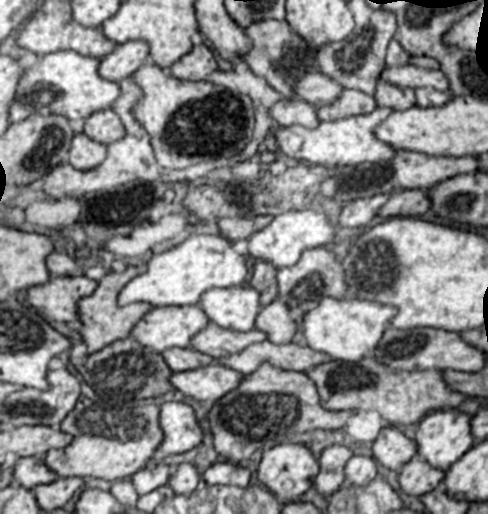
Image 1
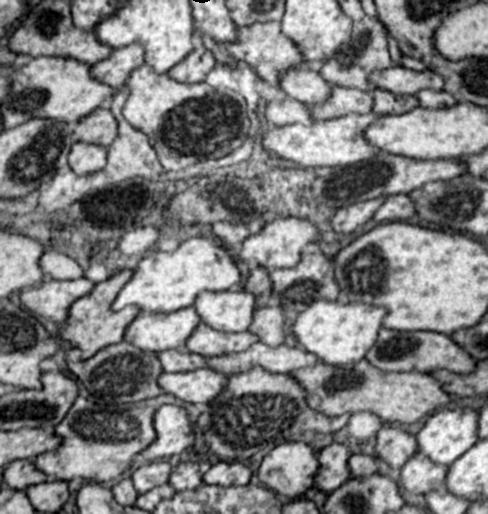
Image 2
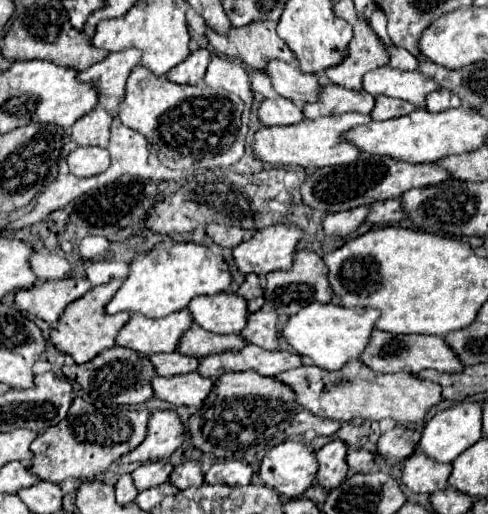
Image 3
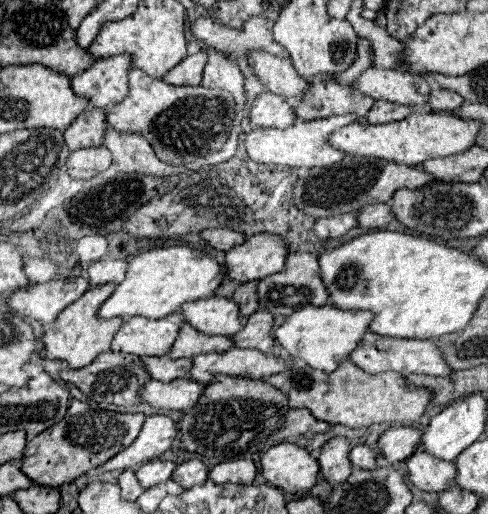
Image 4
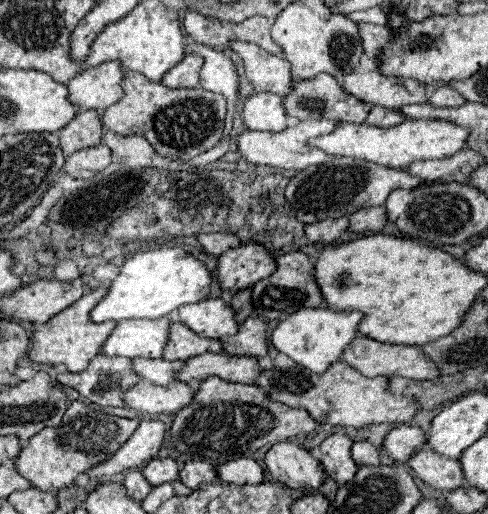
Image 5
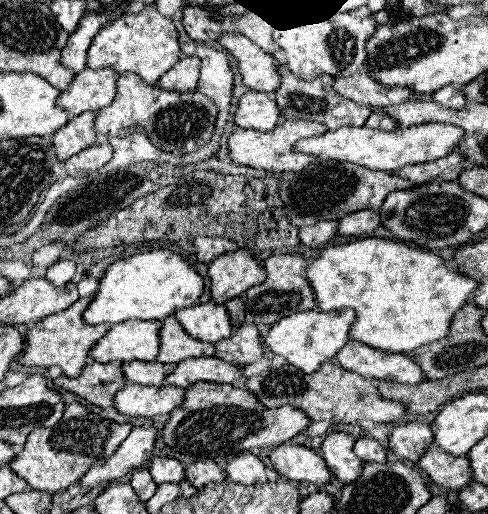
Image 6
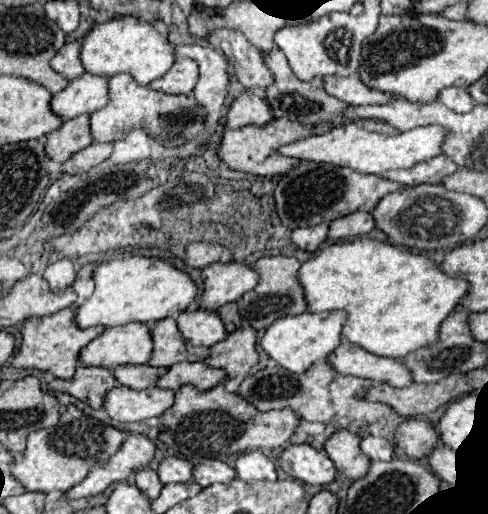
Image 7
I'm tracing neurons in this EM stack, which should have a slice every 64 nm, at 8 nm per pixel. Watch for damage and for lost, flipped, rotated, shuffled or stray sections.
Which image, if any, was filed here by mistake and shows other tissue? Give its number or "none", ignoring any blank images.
none

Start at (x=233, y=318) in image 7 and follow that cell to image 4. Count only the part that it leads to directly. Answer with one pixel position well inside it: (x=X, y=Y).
(x=246, y=298)

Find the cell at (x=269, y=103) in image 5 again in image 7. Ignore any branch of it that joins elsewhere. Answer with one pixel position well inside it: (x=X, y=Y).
(x=249, y=110)

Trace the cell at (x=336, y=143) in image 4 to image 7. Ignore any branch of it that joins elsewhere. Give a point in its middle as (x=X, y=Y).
(x=352, y=146)

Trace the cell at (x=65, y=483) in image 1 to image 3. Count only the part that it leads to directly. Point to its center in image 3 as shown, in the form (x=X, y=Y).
(x=46, y=498)

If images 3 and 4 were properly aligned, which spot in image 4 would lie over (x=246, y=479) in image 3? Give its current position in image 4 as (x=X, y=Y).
(x=246, y=479)

